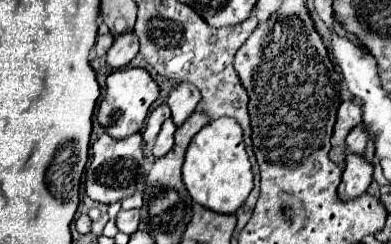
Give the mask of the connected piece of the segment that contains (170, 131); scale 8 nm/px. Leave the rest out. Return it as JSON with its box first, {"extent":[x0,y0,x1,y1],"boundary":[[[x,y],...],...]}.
{"extent":[152,118,176,158],"boundary":[[[168,118],[168,120],[162,124],[162,128],[160,128],[160,132],[158,132],[158,138],[154,140],[154,146],[152,146],[152,154],[154,154],[156,158],[160,158],[160,156],[164,156],[166,152],[170,152],[170,148],[174,146],[174,130],[176,130],[176,124],[172,122],[172,118]]]}

